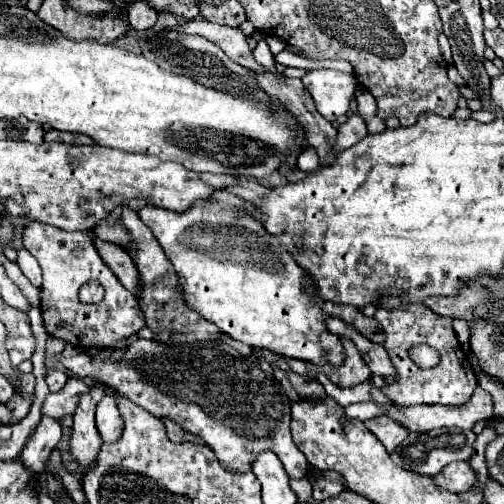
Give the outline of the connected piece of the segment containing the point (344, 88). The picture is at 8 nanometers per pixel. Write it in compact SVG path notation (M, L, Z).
M309 70L301 80L307 92L313 96L319 114L329 122L335 122L347 114L349 102L357 88L353 74L339 70Z

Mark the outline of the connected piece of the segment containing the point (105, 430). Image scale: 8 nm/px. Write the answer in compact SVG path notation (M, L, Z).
M103 396L103 400L97 404L97 430L103 438L103 442L115 442L123 434L125 422L117 408L117 396Z

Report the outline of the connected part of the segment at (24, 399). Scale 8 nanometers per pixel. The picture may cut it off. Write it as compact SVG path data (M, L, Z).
M21 394L11 396L11 400L7 402L7 408L13 412L15 422L19 422L19 420L23 420L27 416L33 400L35 400L35 394L31 394L31 396L21 396Z

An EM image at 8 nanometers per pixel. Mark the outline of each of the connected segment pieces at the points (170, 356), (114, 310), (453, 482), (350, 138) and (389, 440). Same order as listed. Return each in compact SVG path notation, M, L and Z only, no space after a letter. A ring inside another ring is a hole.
M137 338L117 362L89 352L61 358L61 362L71 374L91 378L115 390L155 418L169 418L185 432L203 436L227 470L249 472L257 452L273 450L289 478L307 476L309 464L293 444L289 432L291 402L275 378L271 364L255 354L245 358L223 340L163 344L159 340Z
M29 220L23 232L23 246L37 258L43 270L41 310L45 328L51 336L63 338L77 348L111 348L121 338L127 338L145 326L145 316L137 298L119 284L117 276L101 260L89 232L65 232L55 226ZM89 280L97 280L105 288L105 296L97 304L83 304L79 300L79 290Z
M453 462L447 464L439 476L433 476L435 484L439 488L445 488L449 492L467 492L475 484L475 472L469 466L469 462Z
M349 116L341 128L339 128L339 134L337 134L337 142L335 142L335 154L337 152L343 152L345 148L357 144L359 140L363 140L363 136L367 136L367 128L365 128L365 120L361 116Z
M379 416L379 418L375 418L375 420L367 420L367 422L365 422L365 428L367 428L373 436L377 436L377 440L385 446L387 452L393 452L395 446L397 446L401 440L405 440L407 434L409 434L407 428L403 428L403 426L397 424L397 422L391 422L391 418L387 418L387 416Z

